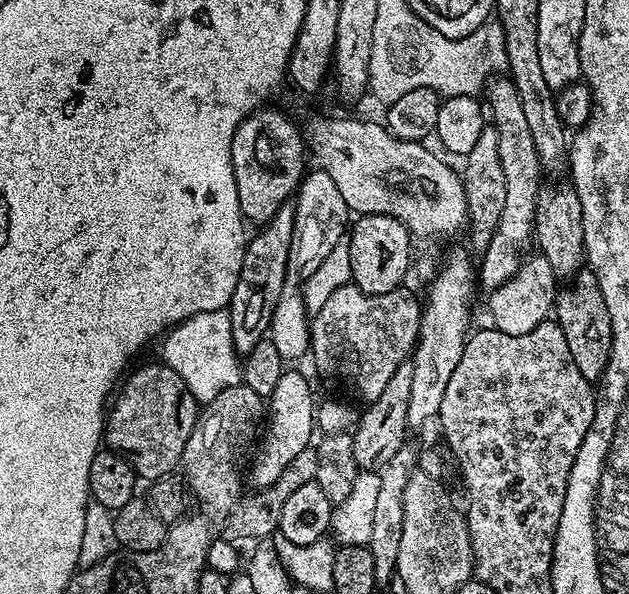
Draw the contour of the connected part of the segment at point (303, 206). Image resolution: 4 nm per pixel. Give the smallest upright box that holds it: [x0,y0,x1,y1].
[270,170,350,358]

